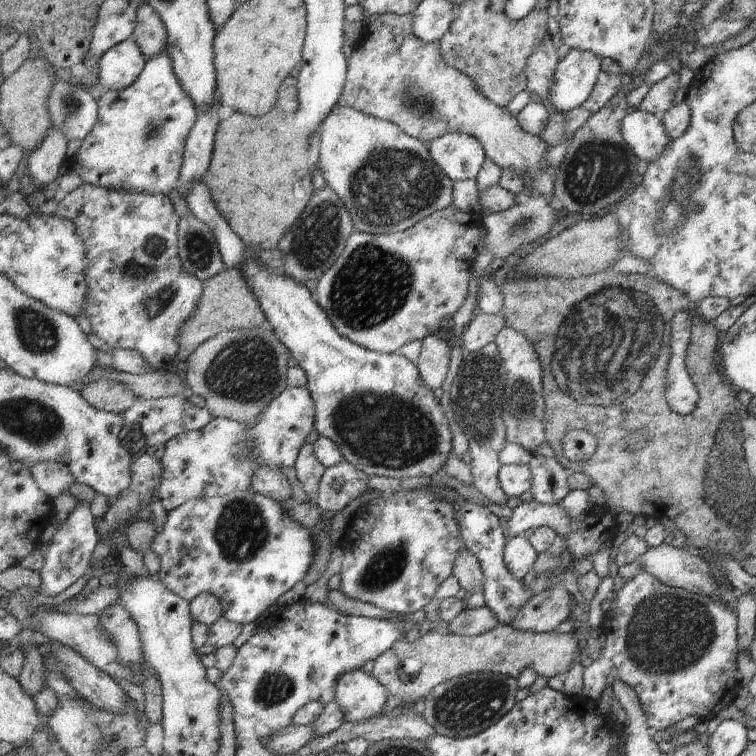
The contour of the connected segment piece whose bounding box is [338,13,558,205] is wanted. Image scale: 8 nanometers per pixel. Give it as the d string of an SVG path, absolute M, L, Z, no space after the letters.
M387 13L377 15L375 20L364 27L359 42L348 58L347 84L338 105L343 108L355 108L359 112L398 124L403 132L422 140L427 145L451 132L463 132L467 136L474 136L486 149L487 158L497 162L501 168L517 170L523 176L523 180L530 179L529 184L525 186L532 194L547 196L549 204L558 205L555 195L555 178L558 169L547 168L545 156L549 145L546 141L540 136L527 134L521 128L518 118L513 116L508 108L501 108L487 100L487 96L483 96L483 92L475 86L475 82L467 74L449 66L443 60L439 40L437 42L419 40L419 36L415 36L413 19L414 15L397 16Z

